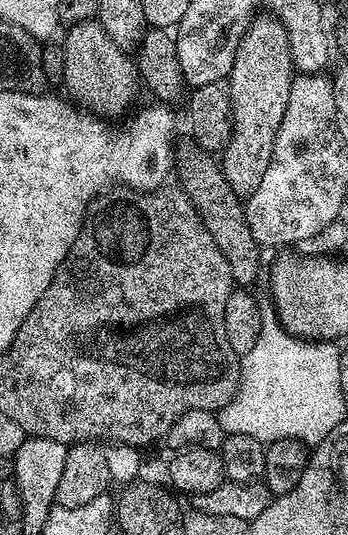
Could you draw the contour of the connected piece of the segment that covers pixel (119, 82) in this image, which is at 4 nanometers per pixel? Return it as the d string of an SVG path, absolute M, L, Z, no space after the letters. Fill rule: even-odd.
M95 19L72 23L66 31L67 36L61 40L65 57L62 86L67 87L66 94L96 116L125 114L135 95L135 86L138 88L141 83L136 60L132 56L130 59L127 56L130 54L119 47L117 41L113 41L113 37L109 37L109 33L105 33L103 26Z

